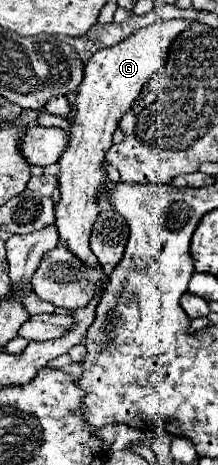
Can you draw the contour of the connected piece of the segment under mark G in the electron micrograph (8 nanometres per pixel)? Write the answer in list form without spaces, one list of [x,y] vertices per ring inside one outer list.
[[[165,20],[157,22],[153,26],[137,30],[127,40],[103,48],[95,52],[89,62],[85,64],[85,76],[77,88],[77,100],[71,104],[71,118],[59,118],[49,112],[41,112],[39,124],[51,126],[51,128],[63,128],[69,134],[69,144],[63,152],[63,156],[57,160],[59,164],[59,192],[61,200],[55,206],[57,214],[57,230],[59,240],[67,248],[71,248],[73,254],[77,254],[83,264],[97,268],[99,262],[95,260],[95,254],[89,248],[89,236],[91,226],[99,214],[97,200],[99,194],[107,188],[107,172],[105,172],[105,152],[113,146],[111,136],[117,130],[117,124],[125,112],[131,110],[131,104],[139,98],[139,92],[143,84],[161,70],[163,58],[171,46],[171,42],[177,38],[179,32],[189,28],[189,20]]]

